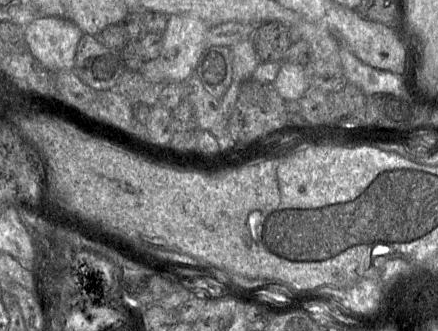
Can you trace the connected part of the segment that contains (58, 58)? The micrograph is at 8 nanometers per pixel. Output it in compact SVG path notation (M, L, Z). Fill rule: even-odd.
M39 16L24 28L28 51L52 73L72 70L83 35L73 22L54 16Z

